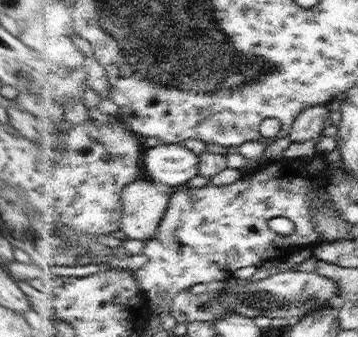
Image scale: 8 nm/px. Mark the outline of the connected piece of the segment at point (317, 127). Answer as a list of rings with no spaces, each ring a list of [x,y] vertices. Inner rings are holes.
[[[328,105],[309,106],[293,126],[291,139],[295,142],[305,142],[323,136],[327,117],[331,115]]]

